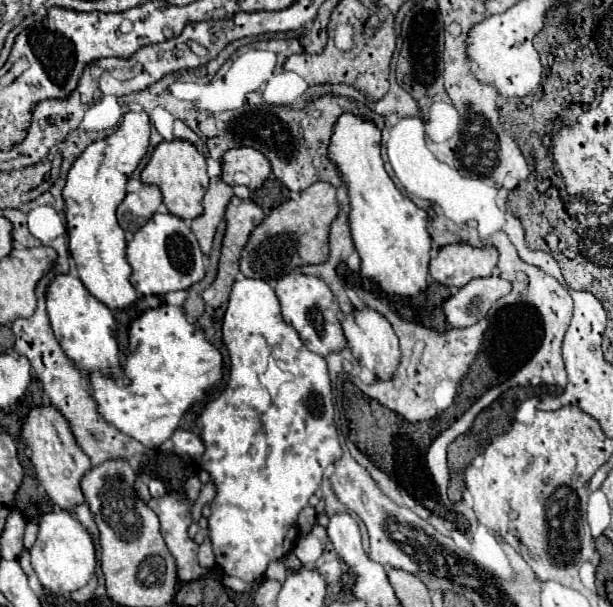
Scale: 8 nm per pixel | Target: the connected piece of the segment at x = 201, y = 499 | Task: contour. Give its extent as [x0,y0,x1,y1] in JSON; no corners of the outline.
[192,483,216,521]

